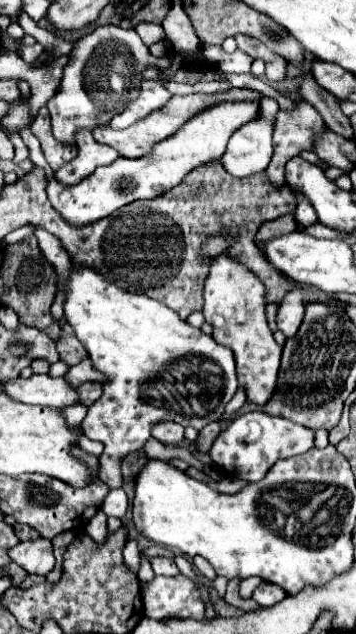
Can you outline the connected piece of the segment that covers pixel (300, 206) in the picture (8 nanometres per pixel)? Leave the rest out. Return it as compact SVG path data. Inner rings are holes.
M291 187L291 191L293 191L295 197L297 197L297 209L295 209L295 213L293 213L293 215L295 215L295 221L301 223L303 227L313 225L313 223L317 221L317 213L315 213L311 201L309 201L303 193L299 193L299 189L293 189L293 187Z

